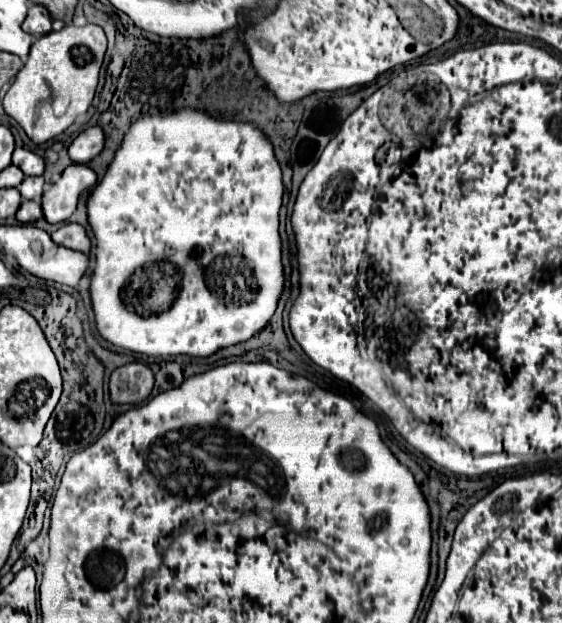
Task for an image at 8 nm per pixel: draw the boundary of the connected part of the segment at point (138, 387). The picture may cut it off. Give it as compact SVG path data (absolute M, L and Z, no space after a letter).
M129 362L117 368L109 380L111 400L115 404L137 404L153 390L153 372L143 362Z

